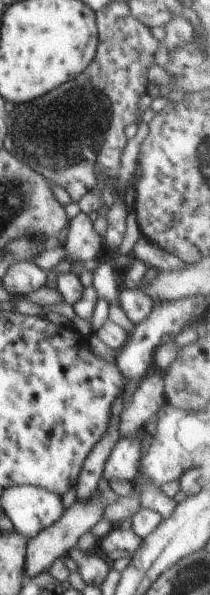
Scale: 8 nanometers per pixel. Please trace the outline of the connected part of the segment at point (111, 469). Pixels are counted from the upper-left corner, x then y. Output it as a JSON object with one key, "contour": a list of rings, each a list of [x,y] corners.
{"contour":[[[141,428],[138,431],[138,434],[133,438],[121,436],[121,439],[113,447],[111,454],[109,454],[109,458],[107,458],[107,462],[105,462],[102,474],[102,477],[107,479],[108,482],[111,480],[133,481],[135,478],[138,470],[140,469],[139,458],[141,458],[141,440],[139,434],[142,430],[143,428]]]}

